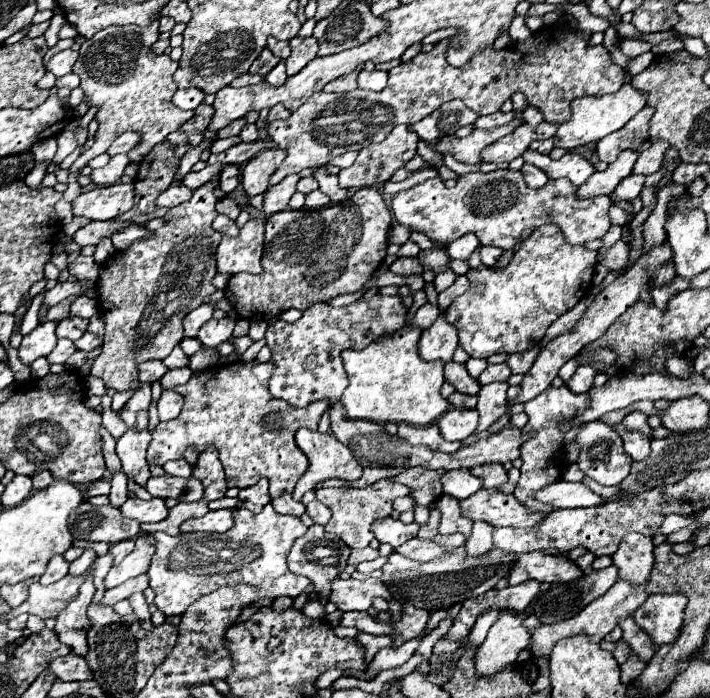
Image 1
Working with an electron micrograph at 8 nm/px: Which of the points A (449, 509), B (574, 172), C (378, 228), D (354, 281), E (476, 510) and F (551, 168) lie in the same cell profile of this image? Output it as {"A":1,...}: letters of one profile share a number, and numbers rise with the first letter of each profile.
{"A":1,"B":2,"C":3,"D":3,"E":4,"F":2}

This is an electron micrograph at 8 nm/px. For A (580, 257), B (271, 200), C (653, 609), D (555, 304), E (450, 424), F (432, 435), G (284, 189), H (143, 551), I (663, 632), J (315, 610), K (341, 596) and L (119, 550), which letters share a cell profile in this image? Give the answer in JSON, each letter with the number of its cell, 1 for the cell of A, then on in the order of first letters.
{"A":1,"B":2,"C":3,"D":1,"E":4,"F":5,"G":2,"H":6,"I":3,"J":7,"K":8,"L":9}

